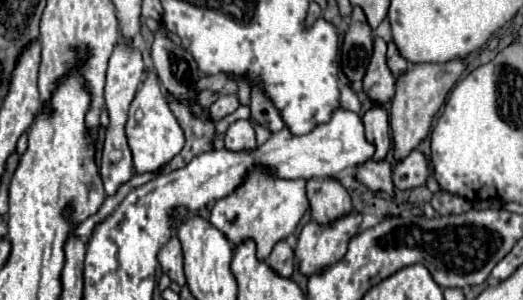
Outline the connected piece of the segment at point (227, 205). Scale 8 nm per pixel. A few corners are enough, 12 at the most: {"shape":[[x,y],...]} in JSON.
{"shape":[[256,167],[214,203],[210,223],[258,261],[294,233],[306,181]]}

